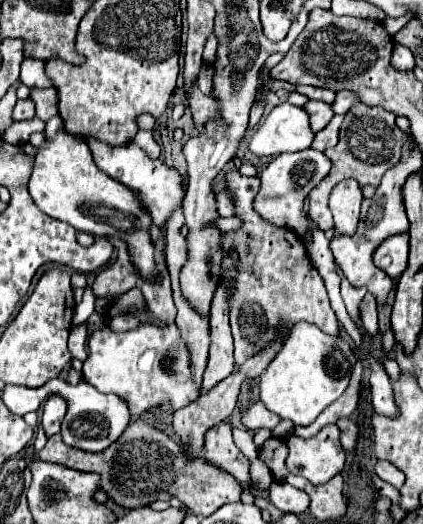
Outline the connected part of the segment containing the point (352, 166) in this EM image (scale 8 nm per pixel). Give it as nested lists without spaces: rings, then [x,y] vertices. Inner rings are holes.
[[[357,103],[351,107],[351,111],[345,115],[345,121],[341,125],[339,143],[333,149],[327,149],[327,157],[333,161],[331,173],[315,187],[309,195],[309,217],[317,223],[321,231],[331,227],[331,211],[329,211],[329,193],[333,191],[333,185],[337,185],[343,179],[357,179],[361,187],[375,187],[381,183],[381,177],[387,169],[391,169],[401,159],[401,149],[405,145],[403,131],[395,125],[395,115],[381,109],[381,107],[369,107],[365,103]]]

